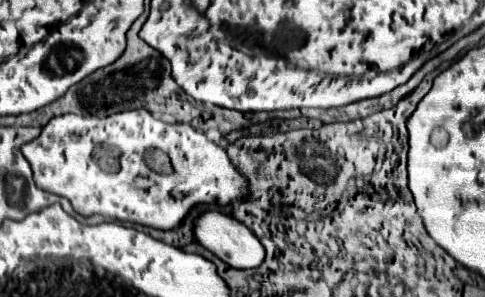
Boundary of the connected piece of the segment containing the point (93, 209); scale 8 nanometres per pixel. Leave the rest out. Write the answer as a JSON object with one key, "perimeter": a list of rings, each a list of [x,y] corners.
{"perimeter":[[[128,110],[108,118],[84,118],[64,114],[52,118],[42,134],[22,146],[24,158],[30,162],[38,188],[70,200],[72,208],[82,216],[100,214],[104,218],[134,222],[158,230],[176,228],[194,204],[226,206],[244,196],[246,178],[230,162],[224,148],[210,142],[206,134],[188,124],[166,124],[148,110]]]}

